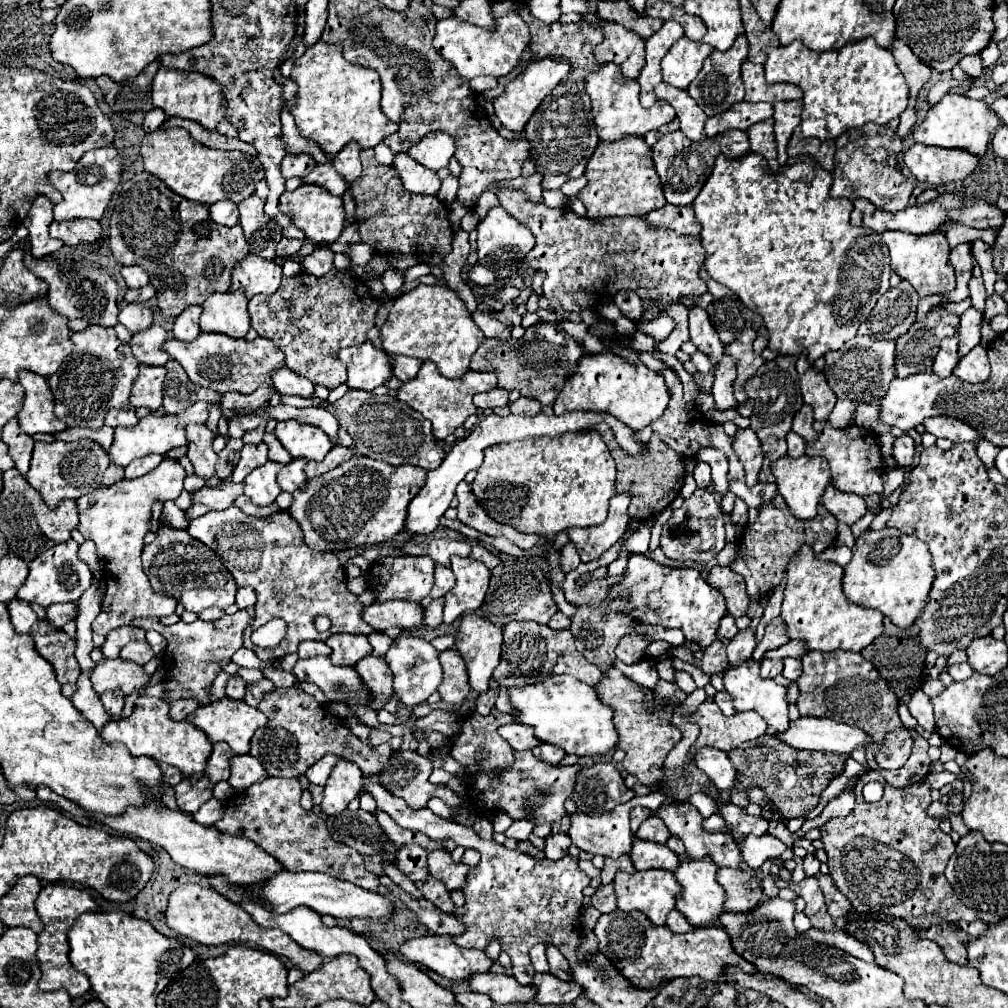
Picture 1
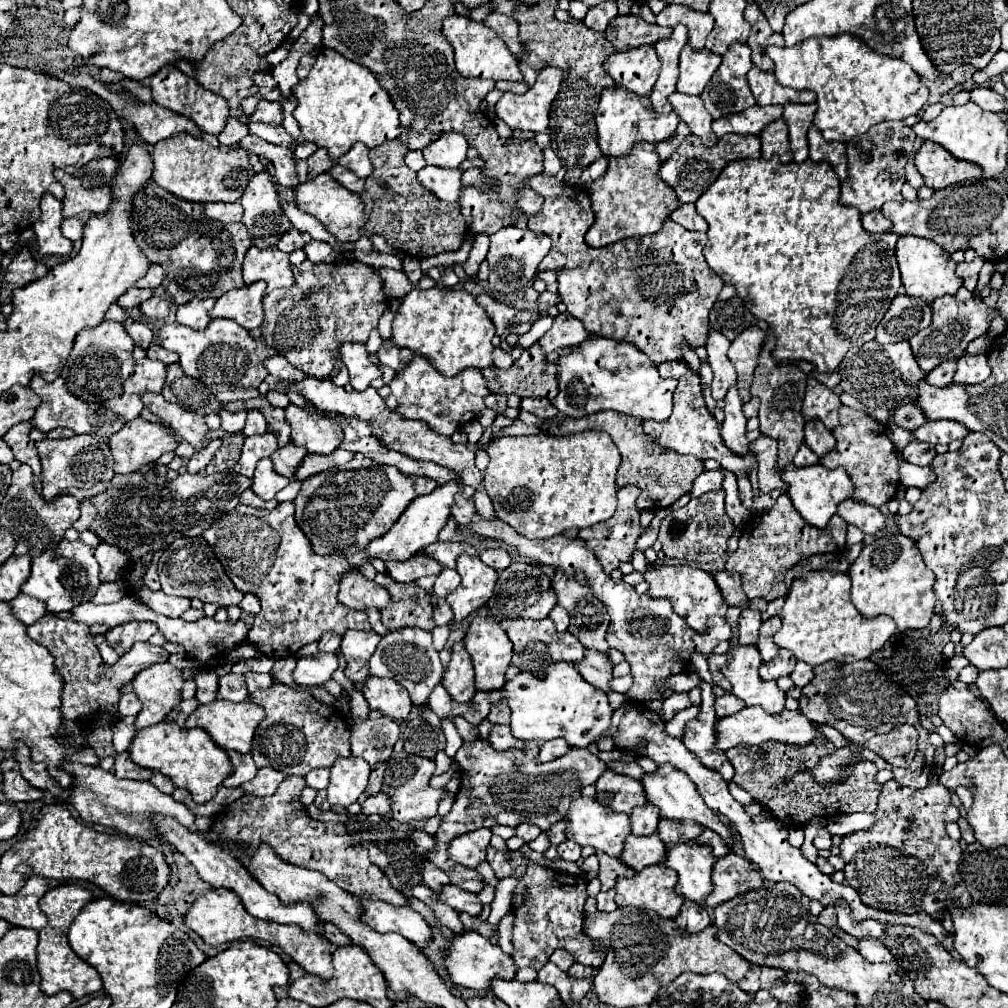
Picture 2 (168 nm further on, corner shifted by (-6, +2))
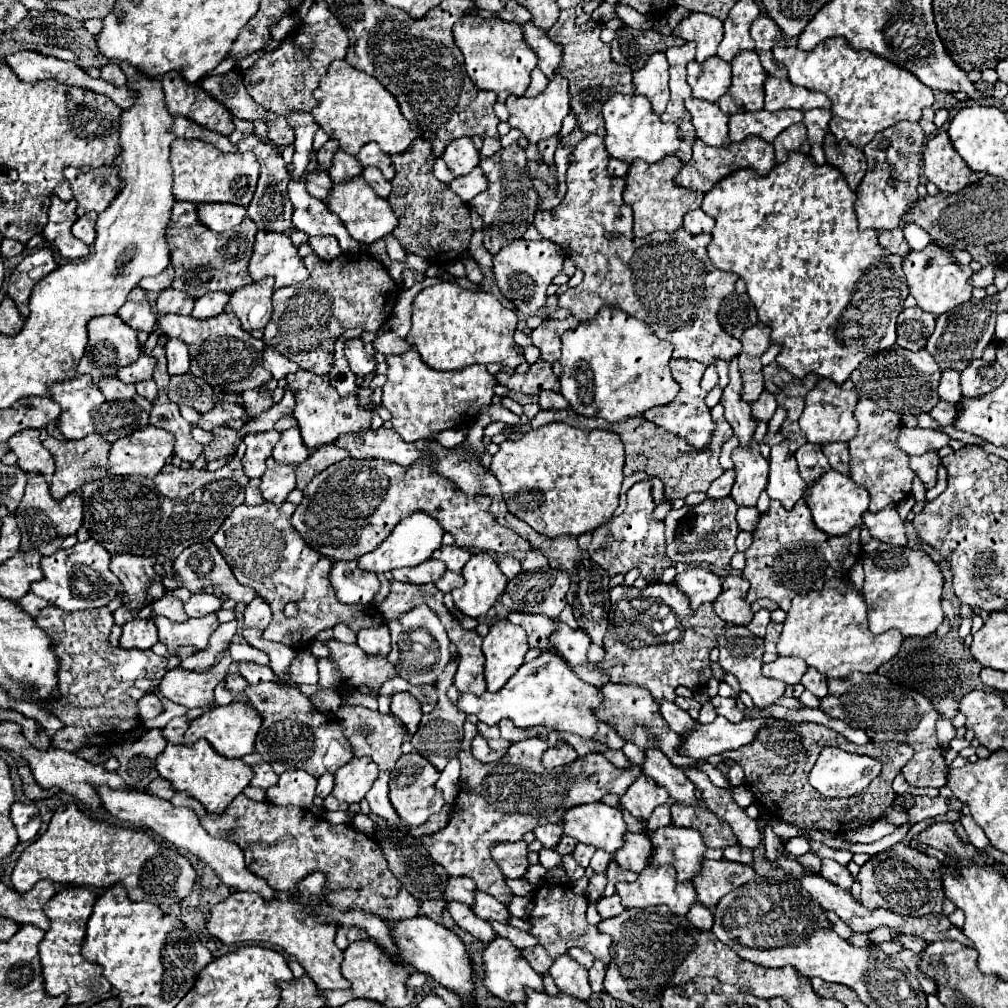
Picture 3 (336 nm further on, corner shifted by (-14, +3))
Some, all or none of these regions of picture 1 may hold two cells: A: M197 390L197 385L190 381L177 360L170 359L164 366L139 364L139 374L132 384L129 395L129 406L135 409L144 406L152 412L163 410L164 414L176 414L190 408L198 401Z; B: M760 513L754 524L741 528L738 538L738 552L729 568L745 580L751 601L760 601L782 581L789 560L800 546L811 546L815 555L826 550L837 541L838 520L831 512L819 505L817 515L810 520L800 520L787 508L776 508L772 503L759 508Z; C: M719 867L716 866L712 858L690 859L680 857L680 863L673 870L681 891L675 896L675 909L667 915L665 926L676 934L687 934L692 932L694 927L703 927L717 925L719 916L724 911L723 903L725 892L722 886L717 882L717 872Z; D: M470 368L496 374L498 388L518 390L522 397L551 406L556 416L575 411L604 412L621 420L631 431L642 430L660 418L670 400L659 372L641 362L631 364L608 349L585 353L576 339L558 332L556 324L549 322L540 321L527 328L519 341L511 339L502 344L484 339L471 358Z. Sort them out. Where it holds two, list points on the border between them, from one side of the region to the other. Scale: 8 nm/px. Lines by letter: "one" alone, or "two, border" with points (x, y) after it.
A: two, border (164, 366), (166, 372), (162, 382), (161, 409)
B: one
C: two, border (674, 909), (677, 909), (695, 926)
D: two, border (585, 353), (579, 359), (575, 370), (563, 383), (551, 407)

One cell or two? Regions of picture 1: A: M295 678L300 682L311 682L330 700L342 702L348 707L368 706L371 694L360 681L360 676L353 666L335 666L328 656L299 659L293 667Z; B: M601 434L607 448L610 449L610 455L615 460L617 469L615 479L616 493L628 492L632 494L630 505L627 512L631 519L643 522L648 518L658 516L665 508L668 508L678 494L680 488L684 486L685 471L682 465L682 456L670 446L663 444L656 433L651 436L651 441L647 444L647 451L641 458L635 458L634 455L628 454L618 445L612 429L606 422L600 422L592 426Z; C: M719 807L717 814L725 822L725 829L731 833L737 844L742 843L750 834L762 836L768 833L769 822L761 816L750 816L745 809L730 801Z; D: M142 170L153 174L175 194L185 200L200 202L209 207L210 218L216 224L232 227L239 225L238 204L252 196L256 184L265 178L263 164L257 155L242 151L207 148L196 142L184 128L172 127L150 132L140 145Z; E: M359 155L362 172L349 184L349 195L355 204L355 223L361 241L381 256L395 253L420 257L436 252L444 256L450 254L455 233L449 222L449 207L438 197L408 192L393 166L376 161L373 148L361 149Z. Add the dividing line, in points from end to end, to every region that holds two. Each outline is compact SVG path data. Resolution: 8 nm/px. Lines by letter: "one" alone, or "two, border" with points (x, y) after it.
A: one
B: one
C: one
D: two, border (237, 205), (233, 201), (221, 200), (208, 206)
E: one

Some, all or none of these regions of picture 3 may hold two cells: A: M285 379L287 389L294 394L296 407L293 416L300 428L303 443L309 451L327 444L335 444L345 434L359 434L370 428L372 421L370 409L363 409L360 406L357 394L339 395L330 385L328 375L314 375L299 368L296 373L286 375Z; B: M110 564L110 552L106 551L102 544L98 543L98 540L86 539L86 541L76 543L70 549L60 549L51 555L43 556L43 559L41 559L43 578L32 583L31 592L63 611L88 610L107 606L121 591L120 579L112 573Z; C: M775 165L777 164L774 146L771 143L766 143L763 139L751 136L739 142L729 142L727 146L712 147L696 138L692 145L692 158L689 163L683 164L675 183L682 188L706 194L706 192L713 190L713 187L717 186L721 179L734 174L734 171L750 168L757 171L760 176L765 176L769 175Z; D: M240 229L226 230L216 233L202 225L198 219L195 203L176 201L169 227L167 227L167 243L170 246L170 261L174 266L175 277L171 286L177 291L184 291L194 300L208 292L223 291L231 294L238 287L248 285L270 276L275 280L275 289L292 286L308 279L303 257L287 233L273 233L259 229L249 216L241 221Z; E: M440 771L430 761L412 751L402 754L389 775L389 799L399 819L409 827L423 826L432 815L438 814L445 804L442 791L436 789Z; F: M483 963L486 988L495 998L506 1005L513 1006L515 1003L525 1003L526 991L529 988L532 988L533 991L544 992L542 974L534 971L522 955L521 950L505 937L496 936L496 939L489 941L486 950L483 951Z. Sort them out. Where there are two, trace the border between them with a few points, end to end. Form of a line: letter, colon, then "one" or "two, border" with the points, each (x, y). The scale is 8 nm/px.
A: one
B: one
C: one
D: two, border (259, 230), (254, 237), (252, 254), (247, 267), (249, 277), (253, 281)
E: one
F: one

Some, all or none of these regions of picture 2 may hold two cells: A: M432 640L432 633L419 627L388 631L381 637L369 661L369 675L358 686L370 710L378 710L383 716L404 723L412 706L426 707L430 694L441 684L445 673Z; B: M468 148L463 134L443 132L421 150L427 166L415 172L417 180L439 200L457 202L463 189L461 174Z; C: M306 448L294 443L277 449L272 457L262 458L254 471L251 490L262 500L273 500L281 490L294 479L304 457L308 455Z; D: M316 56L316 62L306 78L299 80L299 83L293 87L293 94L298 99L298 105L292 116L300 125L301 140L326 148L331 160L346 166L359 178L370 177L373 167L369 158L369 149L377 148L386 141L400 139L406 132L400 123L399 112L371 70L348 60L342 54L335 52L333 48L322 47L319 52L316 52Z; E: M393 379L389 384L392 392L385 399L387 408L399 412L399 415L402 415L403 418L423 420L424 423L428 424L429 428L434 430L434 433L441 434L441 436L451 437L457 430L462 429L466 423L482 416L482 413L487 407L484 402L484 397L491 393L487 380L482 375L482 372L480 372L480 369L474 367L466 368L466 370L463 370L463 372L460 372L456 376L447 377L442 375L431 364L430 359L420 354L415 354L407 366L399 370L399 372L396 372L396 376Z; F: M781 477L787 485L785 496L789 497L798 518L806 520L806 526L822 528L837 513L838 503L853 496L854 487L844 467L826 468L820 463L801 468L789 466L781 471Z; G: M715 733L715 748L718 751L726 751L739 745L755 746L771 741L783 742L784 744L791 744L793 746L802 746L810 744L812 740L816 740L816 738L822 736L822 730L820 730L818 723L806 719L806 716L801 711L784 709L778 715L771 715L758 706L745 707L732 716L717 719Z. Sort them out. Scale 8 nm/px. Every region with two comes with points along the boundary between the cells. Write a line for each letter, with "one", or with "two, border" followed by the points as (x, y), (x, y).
A: two, border (369, 675), (395, 679), (405, 689), (413, 705)
B: two, border (427, 165), (431, 164), (448, 168), (461, 167)
C: two, border (271, 457), (273, 468), (290, 479)
D: two, border (368, 149), (361, 141), (356, 141), (337, 161)
E: one
F: one
G: one

